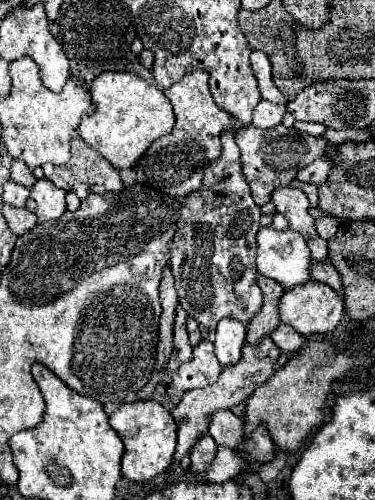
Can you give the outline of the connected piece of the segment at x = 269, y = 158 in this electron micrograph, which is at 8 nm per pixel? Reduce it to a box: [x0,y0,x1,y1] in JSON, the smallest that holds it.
[235,124,325,206]

